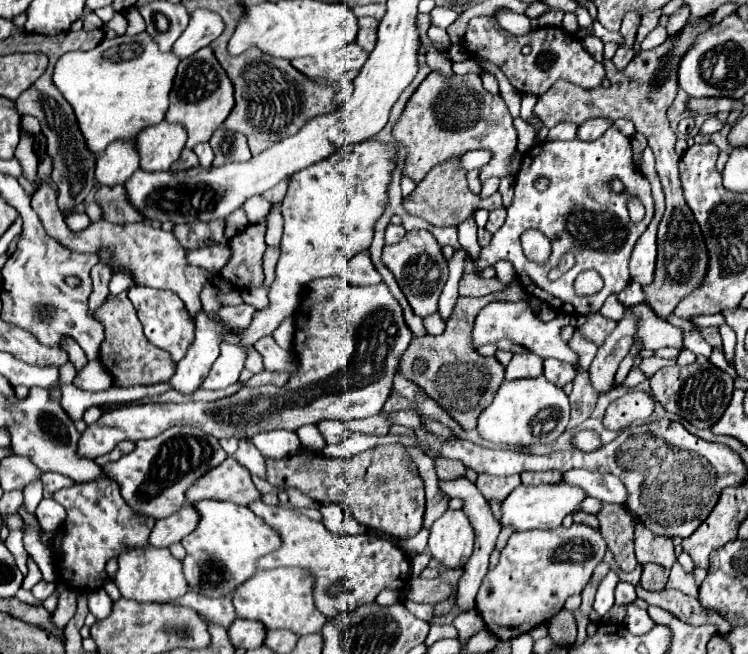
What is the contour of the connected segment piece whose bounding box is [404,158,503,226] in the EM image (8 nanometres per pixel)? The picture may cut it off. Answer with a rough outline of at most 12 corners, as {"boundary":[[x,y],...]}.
{"boundary":[[458,158],[434,166],[404,210],[458,226],[472,210],[502,208],[497,191],[474,196]]}

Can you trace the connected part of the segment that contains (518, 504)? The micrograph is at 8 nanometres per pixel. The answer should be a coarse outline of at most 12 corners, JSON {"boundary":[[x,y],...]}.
{"boundary":[[564,482],[518,486],[500,526],[556,528],[586,492]]}

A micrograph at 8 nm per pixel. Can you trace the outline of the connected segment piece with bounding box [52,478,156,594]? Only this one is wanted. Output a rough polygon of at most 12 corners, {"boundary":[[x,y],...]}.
{"boundary":[[114,480],[52,494],[66,508],[54,564],[60,584],[102,588],[106,562],[146,548]]}

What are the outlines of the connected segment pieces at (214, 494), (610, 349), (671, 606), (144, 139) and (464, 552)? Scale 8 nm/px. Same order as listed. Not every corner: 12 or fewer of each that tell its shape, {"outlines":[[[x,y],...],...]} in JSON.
{"outlines":[[[228,456],[188,488],[188,502],[210,498],[248,506],[262,494]],[[624,314],[598,348],[590,380],[598,396],[614,388],[632,348],[634,316]],[[680,590],[646,592],[638,598],[662,606],[686,624],[732,628],[716,612],[704,610],[696,598]],[[154,124],[134,140],[140,170],[168,170],[186,144],[178,124]],[[462,510],[430,528],[428,550],[444,568],[462,568],[474,528]]]}

